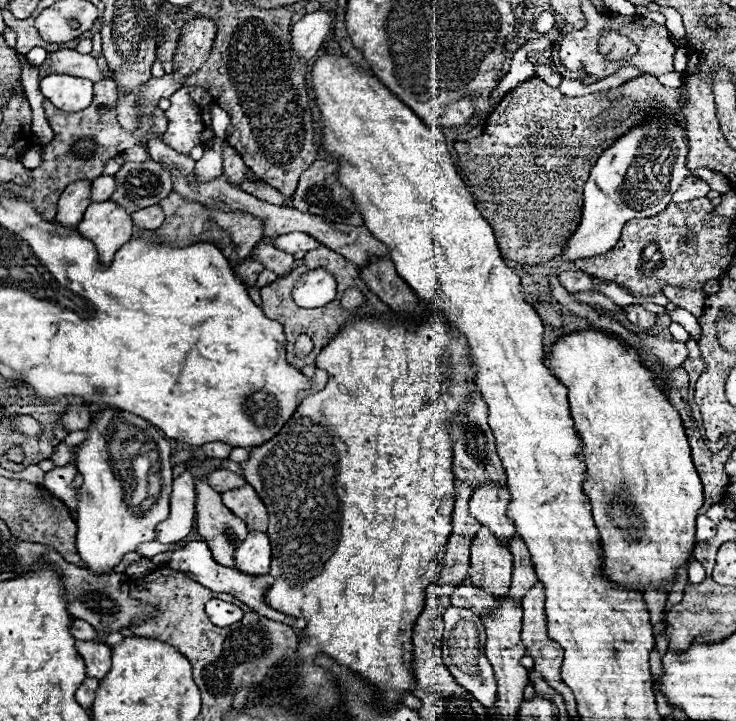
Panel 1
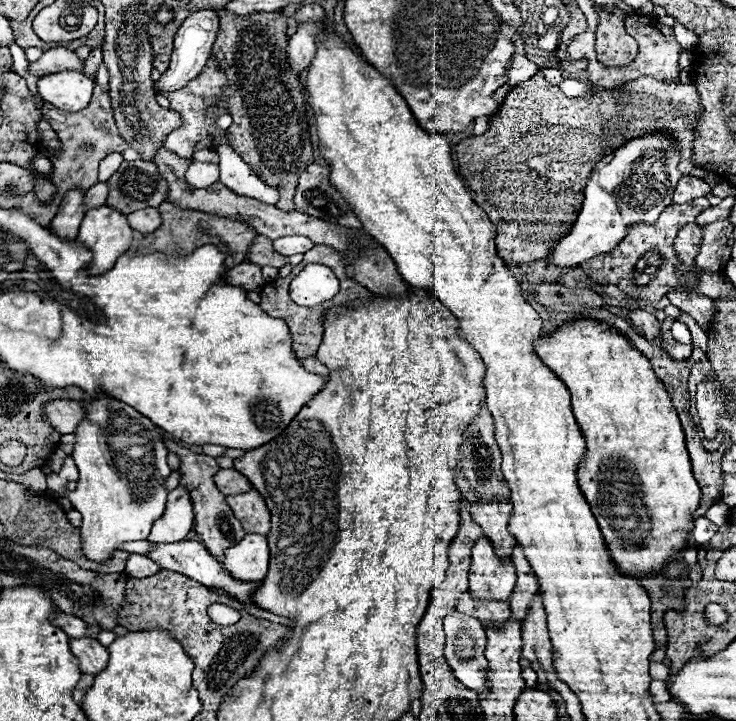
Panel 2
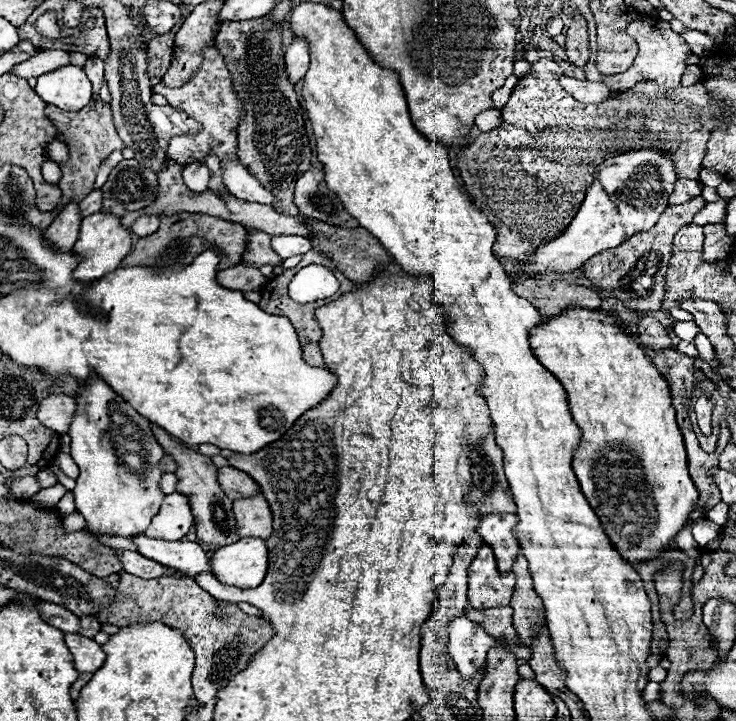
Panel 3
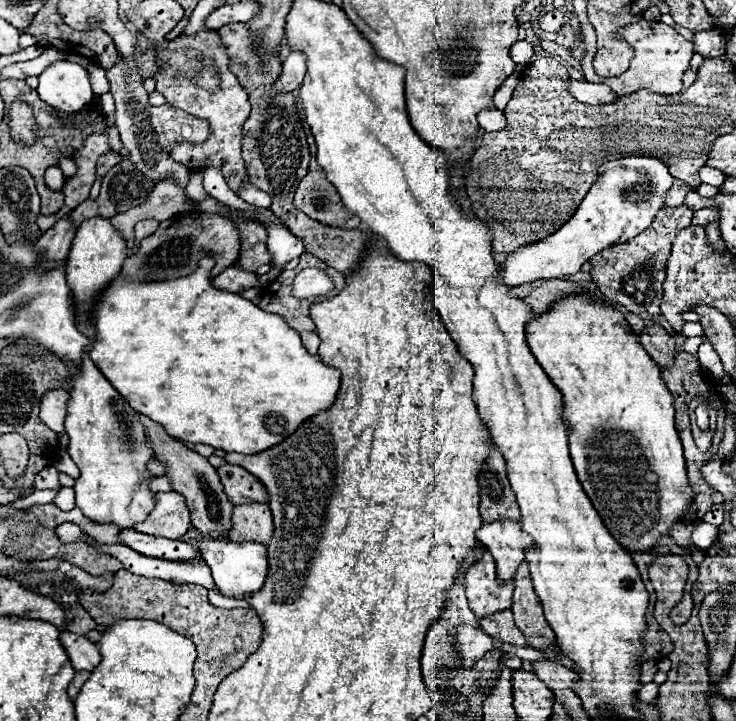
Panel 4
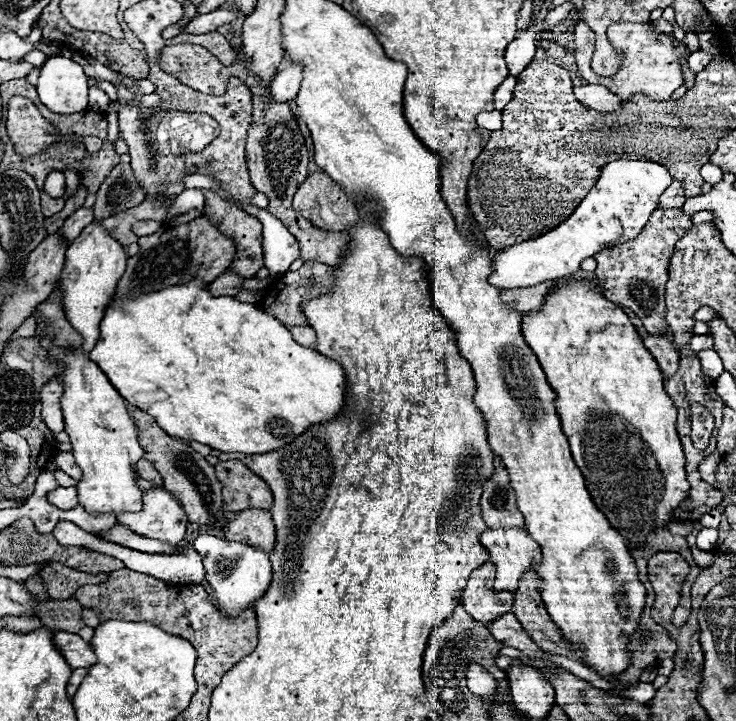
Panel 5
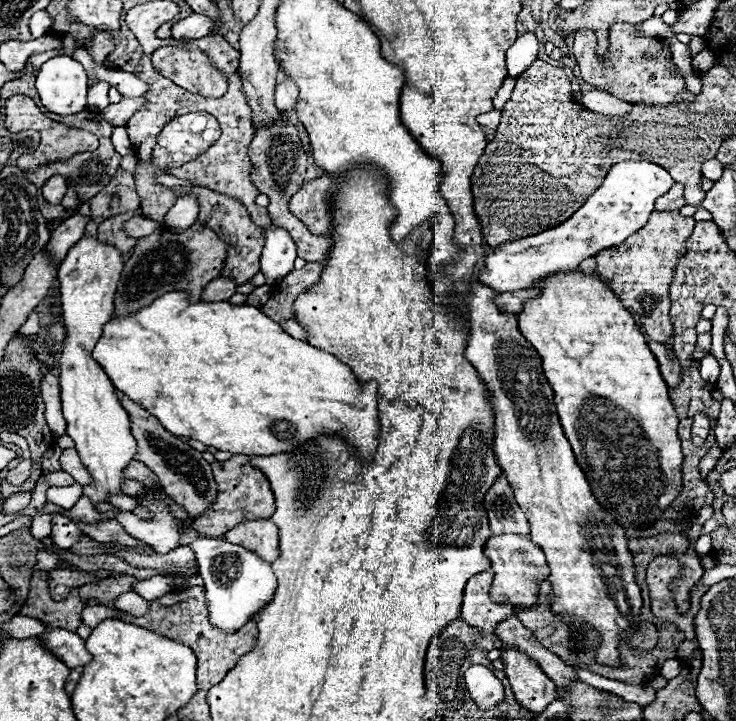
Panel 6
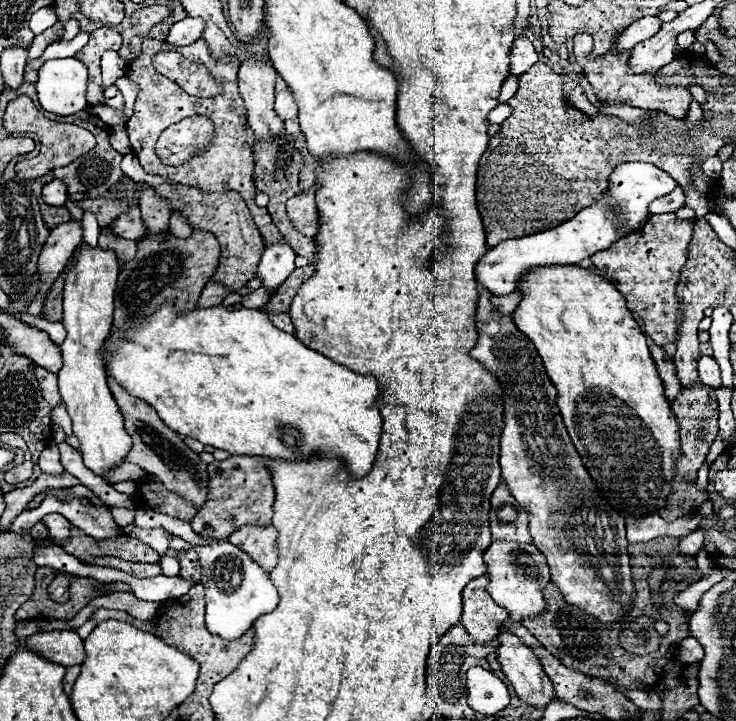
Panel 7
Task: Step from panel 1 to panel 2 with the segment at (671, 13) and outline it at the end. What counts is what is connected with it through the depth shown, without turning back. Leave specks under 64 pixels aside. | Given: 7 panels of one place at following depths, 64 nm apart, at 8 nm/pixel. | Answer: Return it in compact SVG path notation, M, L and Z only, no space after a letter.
M676 24L676 26L674 26L674 34L676 34L676 40L682 44L684 50L694 52L694 48L698 48L698 42L700 42L700 40L698 40L698 34L686 30L682 24Z

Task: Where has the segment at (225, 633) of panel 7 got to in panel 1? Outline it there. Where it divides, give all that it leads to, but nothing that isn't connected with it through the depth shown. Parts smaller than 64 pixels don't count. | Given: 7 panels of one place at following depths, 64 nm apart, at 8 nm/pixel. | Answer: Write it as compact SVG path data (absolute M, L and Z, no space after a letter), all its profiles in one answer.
M248 532L246 540L234 552L238 572L262 576L270 572L270 542L264 532Z

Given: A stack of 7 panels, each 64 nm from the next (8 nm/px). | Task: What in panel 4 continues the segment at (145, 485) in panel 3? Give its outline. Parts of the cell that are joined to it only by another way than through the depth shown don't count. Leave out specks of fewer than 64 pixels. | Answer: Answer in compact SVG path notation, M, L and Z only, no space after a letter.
M82 362L78 368L72 368L70 376L70 400L66 404L66 434L70 436L68 454L80 468L80 478L76 480L76 506L96 522L114 522L118 528L132 528L134 524L142 522L152 506L152 490L148 482L152 480L146 462L154 458L152 448L146 442L146 434L142 424L136 418L136 412L122 400L122 396L108 384L108 380L98 372L94 362Z

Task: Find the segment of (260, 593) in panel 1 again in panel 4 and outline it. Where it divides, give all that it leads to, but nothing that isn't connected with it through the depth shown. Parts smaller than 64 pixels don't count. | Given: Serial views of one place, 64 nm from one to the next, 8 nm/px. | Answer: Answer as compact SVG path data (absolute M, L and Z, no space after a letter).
M126 530L118 532L122 544L128 548L146 554L146 556L156 556L156 558L166 558L166 560L194 560L200 556L200 552L182 540L168 540L168 538L156 538L148 534L140 534L136 530Z

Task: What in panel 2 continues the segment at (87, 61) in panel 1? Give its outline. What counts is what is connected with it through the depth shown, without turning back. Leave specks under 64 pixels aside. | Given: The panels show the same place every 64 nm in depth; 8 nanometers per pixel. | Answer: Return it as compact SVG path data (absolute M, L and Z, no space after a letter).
M52 48L52 50L46 50L36 62L28 64L28 74L34 74L34 76L54 74L62 70L84 72L84 62L80 62L76 54L66 48Z

